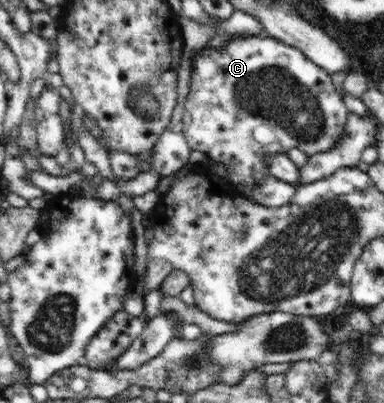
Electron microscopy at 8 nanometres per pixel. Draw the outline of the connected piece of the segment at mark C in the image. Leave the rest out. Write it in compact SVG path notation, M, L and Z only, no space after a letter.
M239 35L238 38L232 38L224 48L215 50L215 48L203 47L196 58L194 58L194 64L191 70L191 79L189 80L189 92L184 101L184 112L182 112L182 124L183 135L186 137L187 143L192 151L200 151L206 153L210 160L213 162L219 162L227 174L227 179L232 182L236 187L248 188L252 184L258 184L262 182L264 178L270 178L272 173L266 165L264 158L270 156L270 154L287 154L292 148L301 150L304 154L310 156L318 154L319 152L327 151L333 147L333 144L341 137L344 133L344 126L346 126L346 120L348 120L348 108L344 104L341 93L336 90L336 87L331 81L331 74L324 70L321 66L311 62L300 50L277 40L276 38L267 37L260 38L256 36L245 36Z

